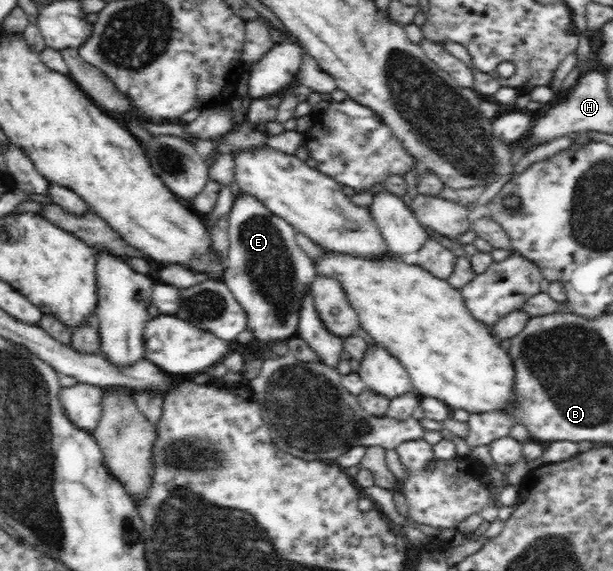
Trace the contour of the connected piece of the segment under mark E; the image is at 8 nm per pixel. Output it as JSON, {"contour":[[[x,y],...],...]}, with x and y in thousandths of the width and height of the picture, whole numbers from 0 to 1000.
{"contour":[[[395,335],[392,345],[382,345],[372,377],[374,438],[364,492],[403,548],[403,573],[426,608],[424,618],[437,627],[440,609],[485,587],[498,515],[517,480],[515,462],[481,424],[480,396],[449,378],[411,338]]]}

